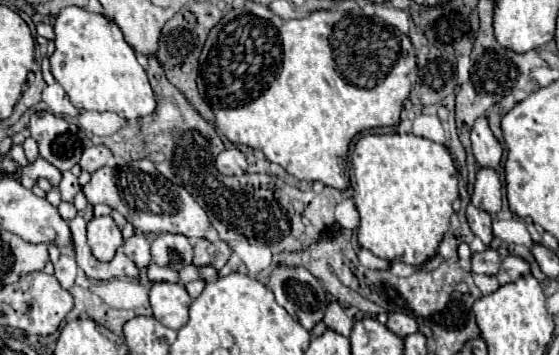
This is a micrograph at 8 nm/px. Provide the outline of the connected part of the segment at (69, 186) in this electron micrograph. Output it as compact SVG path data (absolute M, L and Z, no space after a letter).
M71 171L63 173L63 179L59 183L59 191L61 191L61 201L73 201L75 193L81 189L81 185L77 183L77 177Z

